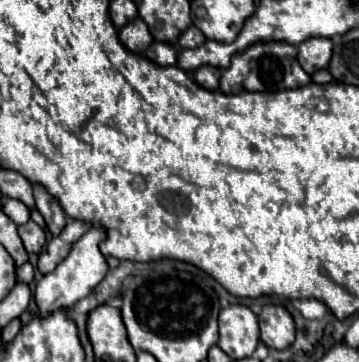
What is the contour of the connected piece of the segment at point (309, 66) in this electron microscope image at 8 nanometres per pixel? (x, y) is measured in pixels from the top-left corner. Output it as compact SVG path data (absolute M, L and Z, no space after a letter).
M310 38L298 46L298 62L308 74L326 68L330 54L332 54L332 42L328 38Z

